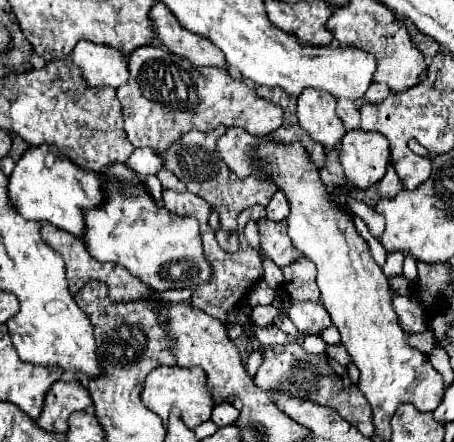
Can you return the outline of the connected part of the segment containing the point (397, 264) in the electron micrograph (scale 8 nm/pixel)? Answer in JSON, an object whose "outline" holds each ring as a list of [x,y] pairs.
{"outline":[[[386,253],[386,263],[382,267],[382,273],[386,277],[392,277],[392,275],[400,275],[402,273],[402,261],[404,261],[404,255],[402,253]]]}

